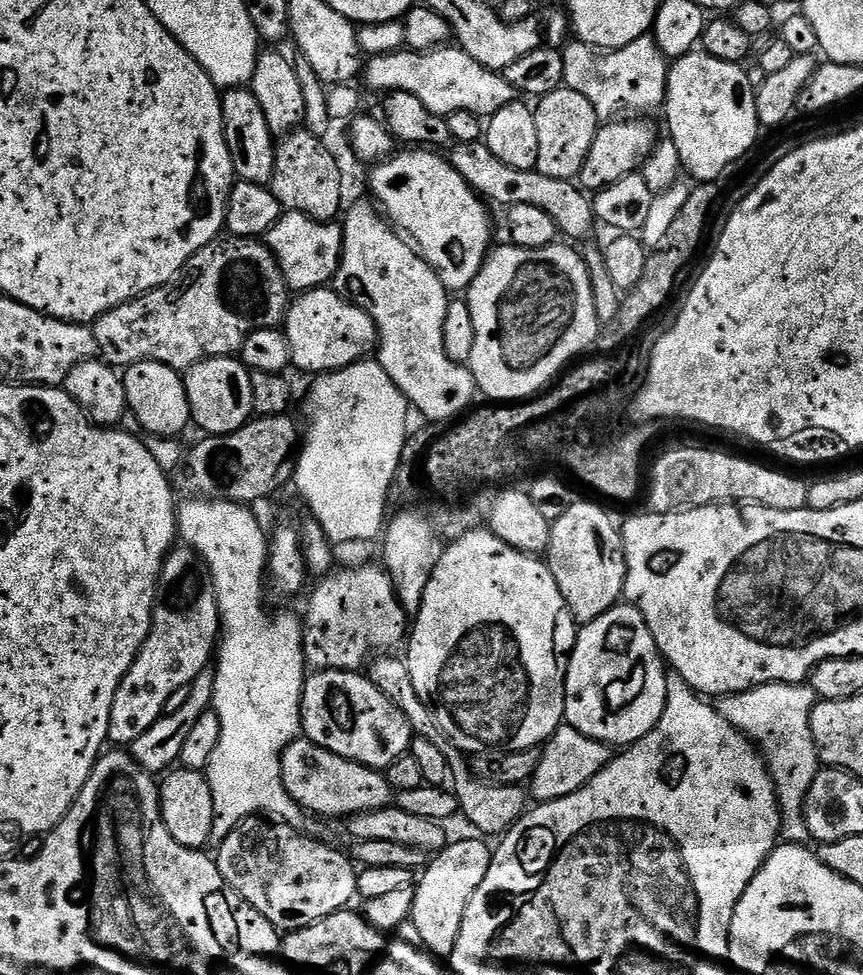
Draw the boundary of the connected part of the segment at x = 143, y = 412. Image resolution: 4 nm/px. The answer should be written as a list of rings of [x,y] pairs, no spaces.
[[[143,360],[123,369],[122,379],[128,412],[135,416],[139,427],[149,437],[179,437],[184,427],[192,424],[192,407],[186,394],[183,375],[162,362]]]

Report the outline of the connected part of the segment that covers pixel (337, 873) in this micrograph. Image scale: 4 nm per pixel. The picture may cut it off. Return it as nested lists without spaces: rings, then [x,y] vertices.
[[[254,815],[228,831],[227,838],[219,841],[217,848],[220,849],[214,852],[214,859],[217,870],[231,891],[237,892],[242,900],[258,910],[258,914],[265,916],[277,930],[291,930],[305,928],[316,920],[347,909],[351,905],[348,903],[356,896],[358,872],[353,861],[345,853],[344,857],[342,853],[335,852],[330,845],[328,842],[312,840],[289,824]]]

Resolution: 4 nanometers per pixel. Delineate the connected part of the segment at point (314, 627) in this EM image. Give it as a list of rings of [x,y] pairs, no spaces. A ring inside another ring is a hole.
[[[372,564],[361,568],[337,567],[319,582],[308,596],[308,609],[302,613],[304,663],[309,669],[354,672],[363,669],[373,654],[405,643],[406,613],[383,567],[375,568]]]

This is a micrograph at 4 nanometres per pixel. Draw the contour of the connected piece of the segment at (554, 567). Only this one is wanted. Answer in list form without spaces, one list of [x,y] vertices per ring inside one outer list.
[[[584,500],[573,502],[570,510],[555,517],[548,529],[546,563],[577,625],[594,622],[621,603],[626,578],[624,537],[606,509]]]

